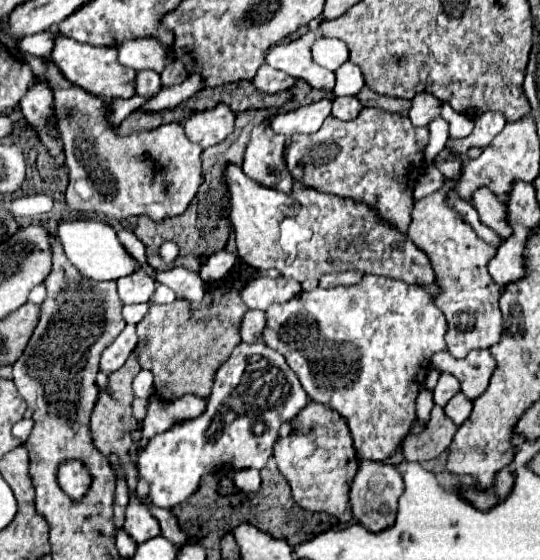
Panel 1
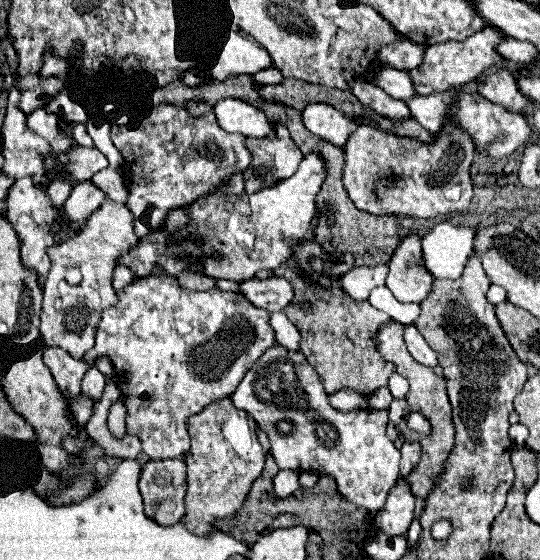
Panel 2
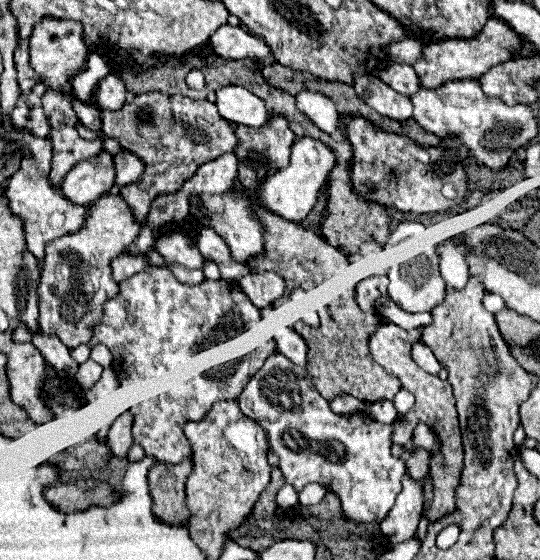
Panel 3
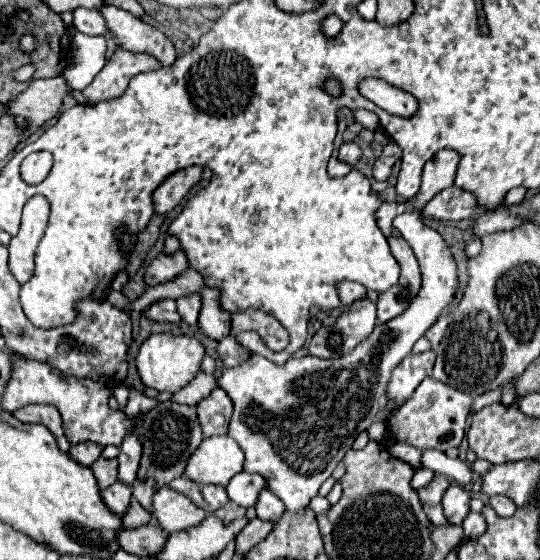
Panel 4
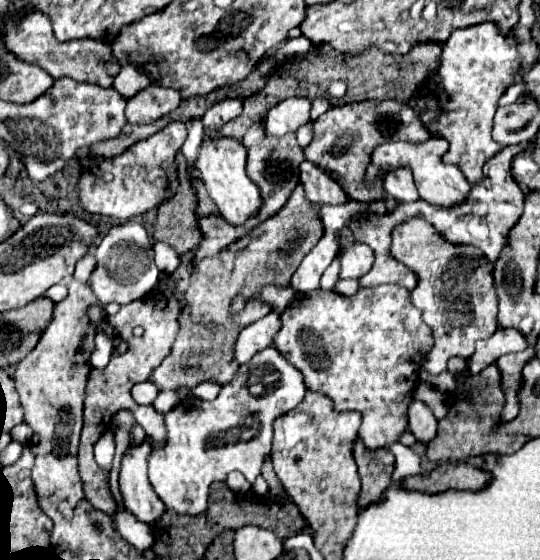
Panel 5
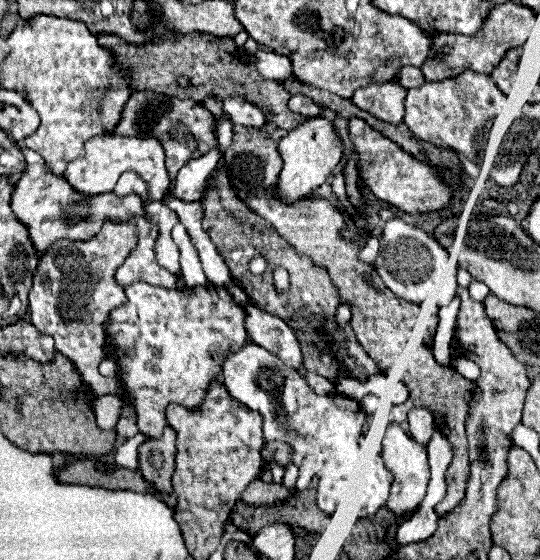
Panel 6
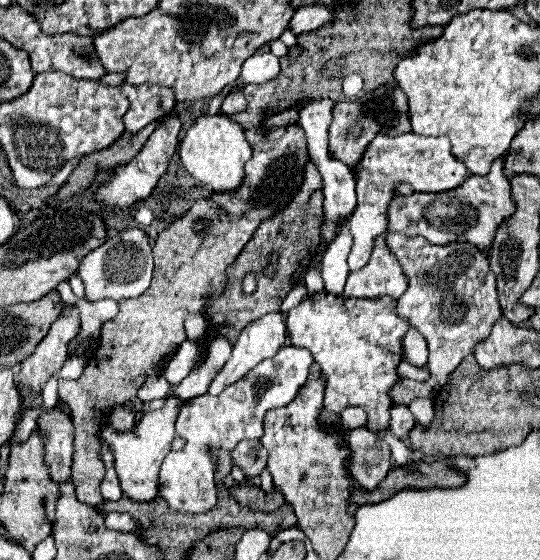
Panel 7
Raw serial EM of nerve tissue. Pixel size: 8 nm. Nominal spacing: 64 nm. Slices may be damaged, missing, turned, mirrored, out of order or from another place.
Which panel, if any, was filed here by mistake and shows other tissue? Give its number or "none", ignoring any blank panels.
4

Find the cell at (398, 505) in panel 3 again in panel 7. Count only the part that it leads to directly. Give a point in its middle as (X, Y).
(137, 453)

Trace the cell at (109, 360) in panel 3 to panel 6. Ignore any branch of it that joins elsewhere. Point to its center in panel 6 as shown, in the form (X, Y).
(74, 290)

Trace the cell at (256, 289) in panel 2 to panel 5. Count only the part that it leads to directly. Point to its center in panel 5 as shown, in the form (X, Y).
(280, 299)

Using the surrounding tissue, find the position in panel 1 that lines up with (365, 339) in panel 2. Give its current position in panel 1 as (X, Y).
(174, 339)

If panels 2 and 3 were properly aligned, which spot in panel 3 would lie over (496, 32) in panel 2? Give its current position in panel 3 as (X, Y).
(495, 30)

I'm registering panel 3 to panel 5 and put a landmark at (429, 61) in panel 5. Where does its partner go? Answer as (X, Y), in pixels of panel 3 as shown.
(104, 49)

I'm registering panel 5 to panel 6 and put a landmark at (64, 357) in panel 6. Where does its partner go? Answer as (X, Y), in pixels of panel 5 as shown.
(464, 361)

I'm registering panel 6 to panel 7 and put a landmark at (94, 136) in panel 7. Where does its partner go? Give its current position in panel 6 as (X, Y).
(439, 134)

